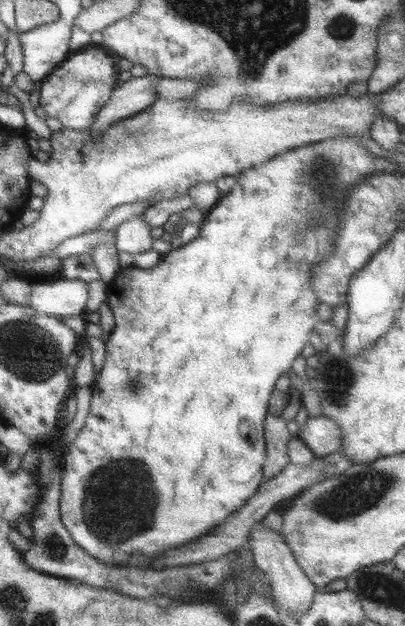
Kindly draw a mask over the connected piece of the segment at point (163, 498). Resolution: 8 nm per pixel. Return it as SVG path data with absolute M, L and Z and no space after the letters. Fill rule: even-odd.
M343 136L326 138L317 143L309 143L293 148L283 153L283 155L278 154L270 161L247 169L237 176L237 181L232 185L231 191L227 194L223 194L220 201L206 213L207 217L204 219L203 225L200 226L199 235L195 237L193 241L183 243L179 248L173 248L168 253L162 255L157 266L152 269L139 269L136 266L124 268L113 281L107 283L106 299L114 313L115 326L106 342L106 360L104 366L101 368L101 371L98 371L92 385L94 392L92 393L90 411L87 415L85 426L83 426L83 429L80 430L77 437L69 444L68 453L63 455L61 461L62 482L60 490L62 494L60 498L60 514L62 522L70 531L76 544L79 545L80 548L83 548L91 557L95 557L96 560L109 565L131 565L131 567L143 568L143 563L145 563L145 567L151 567L151 565L149 565L151 557L158 559L159 556L162 556L163 552L173 548L179 548L180 545L189 543L202 535L212 532L212 529L216 528L216 525L222 524L222 521L226 520L225 517L229 516L230 513L233 513L238 507L241 507L247 502L249 497L251 497L263 483L263 464L265 463L267 455L266 441L264 438L264 421L269 415L268 408L271 392L275 389L277 379L292 369L293 360L302 354L305 347L311 345L312 331L321 320L317 310L322 301L316 296L313 289L313 268L315 268L319 262L323 262L323 259L326 259L328 255L331 255L332 249L336 247L337 237L339 236L338 231L340 231L340 214L343 212L343 206L345 206L347 190L351 190L352 185L355 186L360 181L363 181L369 174L377 173L375 165L373 165L375 158L375 155L371 155L371 153L367 151L367 148L361 147L359 143L347 141L347 139L343 139Z

